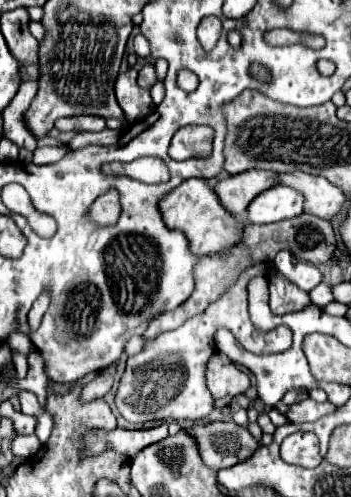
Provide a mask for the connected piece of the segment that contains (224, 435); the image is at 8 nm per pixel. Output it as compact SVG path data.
M233 421L197 425L189 429L189 433L199 441L203 461L215 469L231 467L237 461L245 461L251 451L259 447L257 439L247 429L239 427Z

